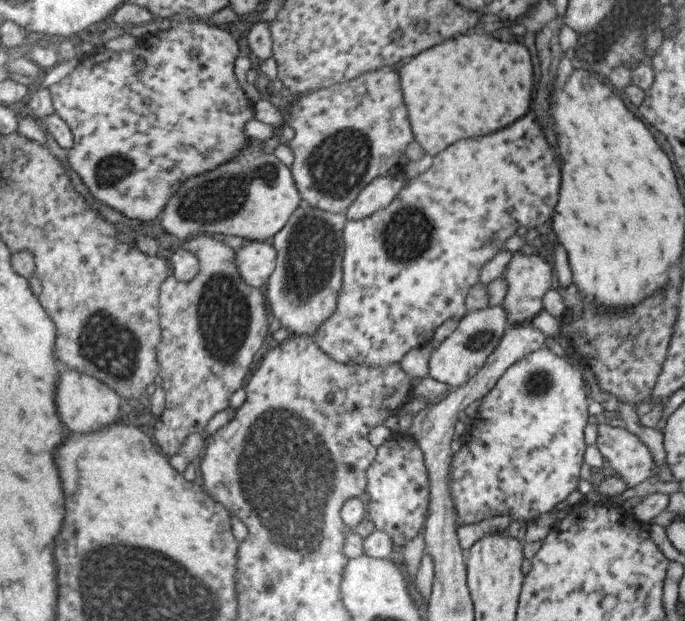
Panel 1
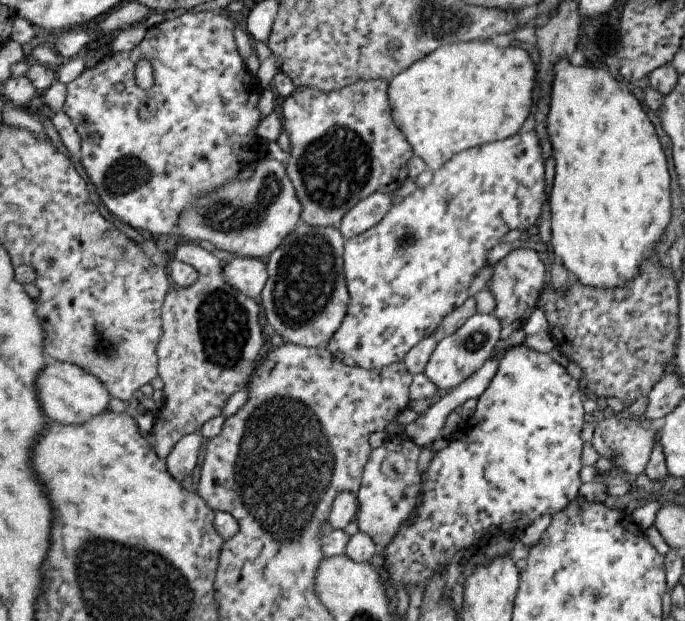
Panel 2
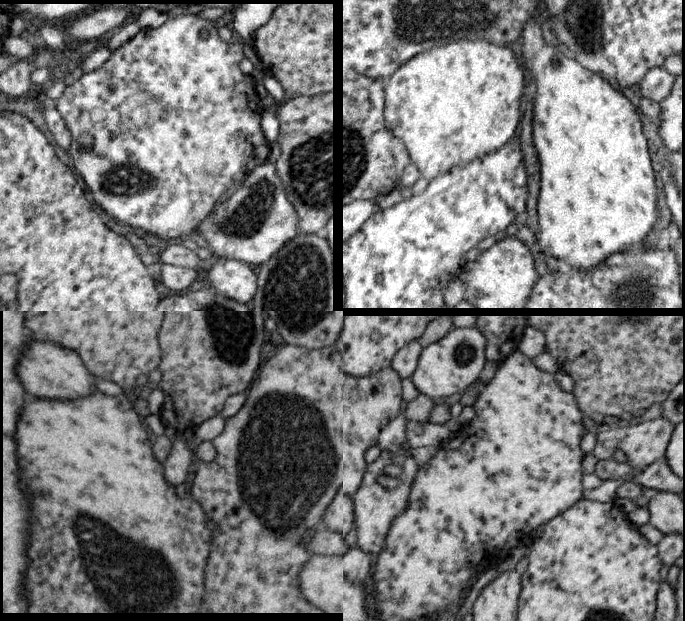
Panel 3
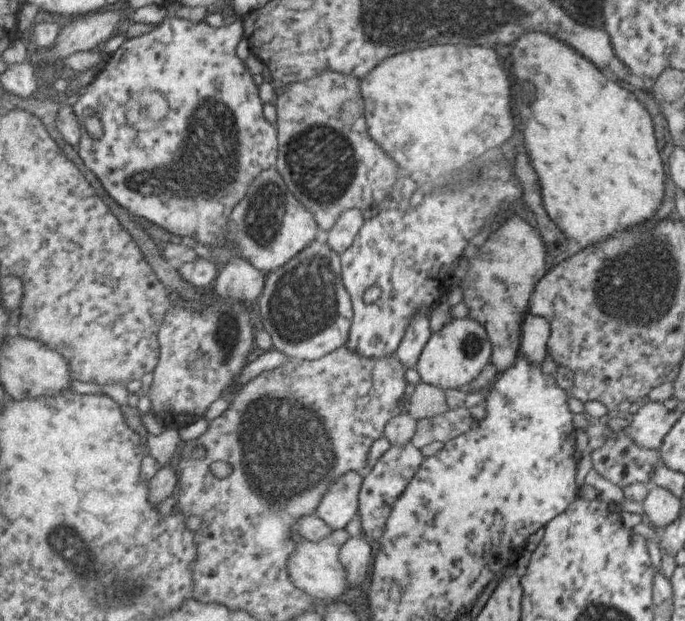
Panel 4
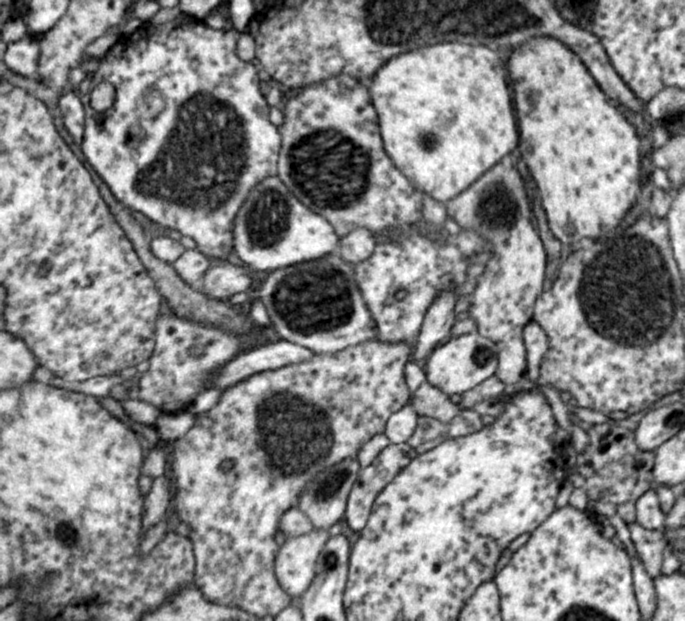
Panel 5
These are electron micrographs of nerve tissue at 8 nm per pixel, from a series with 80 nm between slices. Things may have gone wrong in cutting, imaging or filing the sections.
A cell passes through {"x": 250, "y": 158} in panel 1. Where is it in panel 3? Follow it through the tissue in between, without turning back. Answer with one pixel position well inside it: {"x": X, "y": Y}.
{"x": 254, "y": 225}

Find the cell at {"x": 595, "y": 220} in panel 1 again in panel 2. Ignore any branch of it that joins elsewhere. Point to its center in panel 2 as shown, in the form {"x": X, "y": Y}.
{"x": 609, "y": 198}

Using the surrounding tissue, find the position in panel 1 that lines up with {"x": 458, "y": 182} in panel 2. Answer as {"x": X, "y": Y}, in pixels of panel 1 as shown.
{"x": 457, "y": 176}

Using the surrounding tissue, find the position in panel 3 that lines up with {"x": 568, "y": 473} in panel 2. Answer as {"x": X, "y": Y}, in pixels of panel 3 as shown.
{"x": 570, "y": 476}

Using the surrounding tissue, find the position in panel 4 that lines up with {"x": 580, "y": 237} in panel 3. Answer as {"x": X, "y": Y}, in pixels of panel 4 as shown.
{"x": 592, "y": 229}

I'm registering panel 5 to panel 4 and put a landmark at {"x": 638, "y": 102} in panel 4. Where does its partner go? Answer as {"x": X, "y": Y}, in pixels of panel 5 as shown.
{"x": 631, "y": 116}

